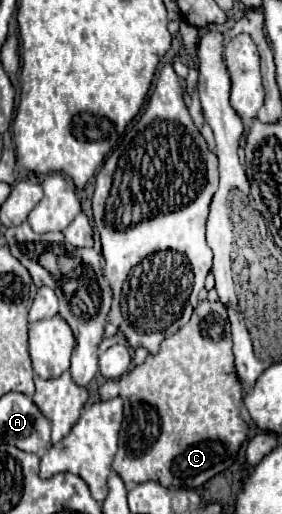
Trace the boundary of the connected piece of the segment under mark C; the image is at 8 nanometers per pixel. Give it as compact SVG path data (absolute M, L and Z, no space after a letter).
M204 300L198 304L198 308L194 310L190 322L186 326L182 326L182 330L178 330L174 336L166 338L162 344L160 344L160 352L154 354L154 356L148 356L144 360L144 364L136 366L134 370L130 370L128 374L124 374L120 378L120 398L124 400L124 422L122 422L122 430L120 430L120 442L118 442L118 452L116 452L116 458L112 462L112 468L122 474L122 480L126 484L140 484L140 482L148 482L148 480L154 480L154 482L160 482L162 486L178 486L178 488L184 488L184 490L192 490L192 488L200 488L206 480L210 480L212 476L224 472L226 468L230 468L238 456L238 450L242 446L242 442L246 440L248 436L248 424L242 420L240 416L240 408L242 408L242 380L238 378L236 374L236 368L234 368L234 352L232 352L232 334L230 334L230 320L228 320L228 312L226 312L226 306L216 300L216 302L210 302L210 300Z

